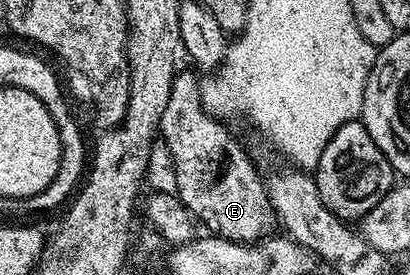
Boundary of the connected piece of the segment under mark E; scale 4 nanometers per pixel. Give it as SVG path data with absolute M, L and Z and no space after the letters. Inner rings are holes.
M191 72L176 74L169 90L169 104L159 123L161 140L167 143L167 152L175 167L174 191L210 235L240 242L262 240L277 228L264 177L259 176L246 150L231 137L230 130L223 125L226 123L203 111L200 83Z

